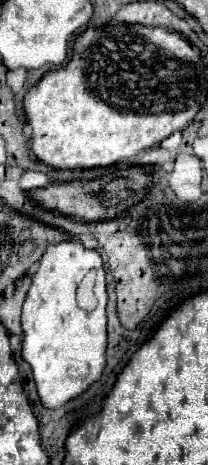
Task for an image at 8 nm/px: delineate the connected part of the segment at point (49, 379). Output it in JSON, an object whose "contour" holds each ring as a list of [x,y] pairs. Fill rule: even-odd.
{"contour":[[[59,242],[59,244],[49,246],[33,276],[33,284],[31,284],[31,290],[27,292],[27,300],[23,304],[23,316],[21,316],[21,328],[23,328],[21,354],[23,354],[23,360],[29,362],[29,366],[31,366],[37,394],[45,408],[59,408],[59,406],[67,404],[69,400],[83,394],[91,384],[95,384],[101,378],[103,368],[107,364],[105,362],[105,348],[107,348],[105,308],[107,308],[107,282],[105,282],[105,264],[103,264],[101,254],[97,250],[89,250],[77,242]],[[89,270],[97,272],[95,294],[99,300],[97,308],[91,312],[81,310],[75,300],[77,286],[81,284],[81,280],[85,278],[85,274]]]}

